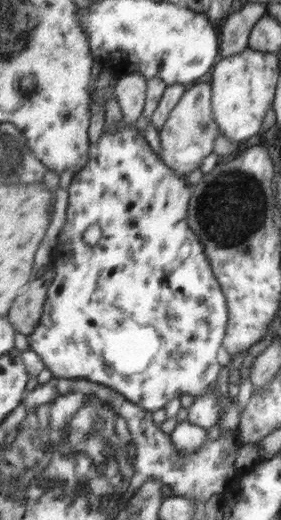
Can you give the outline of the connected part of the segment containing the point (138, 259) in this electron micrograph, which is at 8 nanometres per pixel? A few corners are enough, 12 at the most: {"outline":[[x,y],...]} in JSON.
{"outline":[[121,121],[69,185],[53,377],[214,392],[228,297],[193,186]]}

